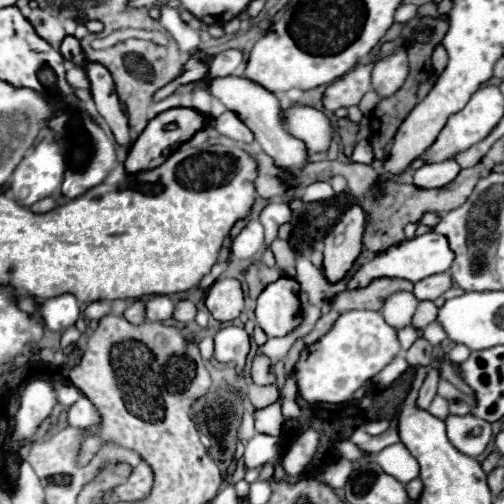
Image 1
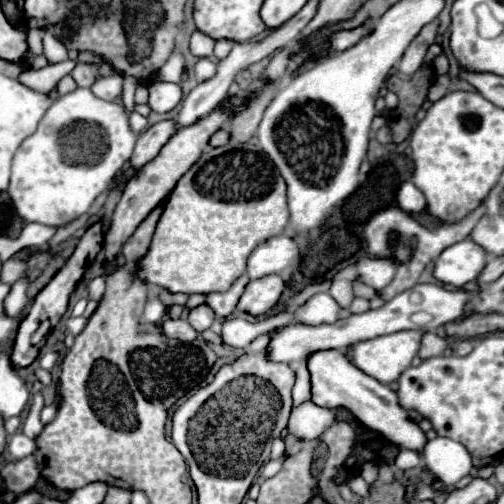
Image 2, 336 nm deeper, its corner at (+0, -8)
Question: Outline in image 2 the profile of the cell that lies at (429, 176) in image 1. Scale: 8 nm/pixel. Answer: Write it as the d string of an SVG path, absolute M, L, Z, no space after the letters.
M406 180L398 190L398 206L408 214L418 214L426 208L426 198L410 180Z

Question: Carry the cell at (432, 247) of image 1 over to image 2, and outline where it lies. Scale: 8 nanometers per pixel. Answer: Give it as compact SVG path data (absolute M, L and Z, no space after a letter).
M466 238L442 250L442 254L434 262L432 274L442 284L464 288L466 284L472 284L476 280L484 264L486 264L486 252L470 238Z

